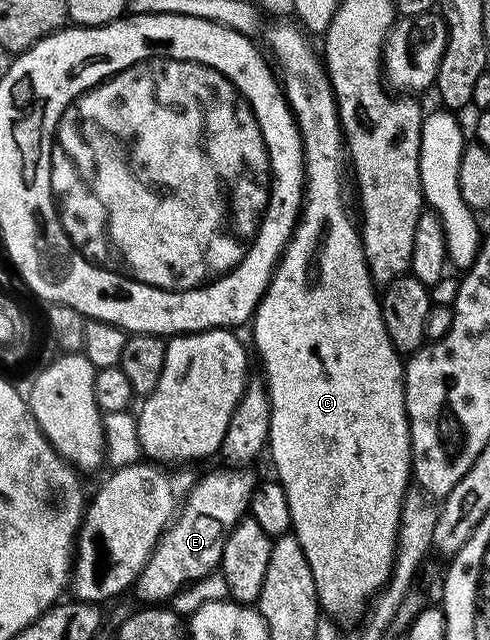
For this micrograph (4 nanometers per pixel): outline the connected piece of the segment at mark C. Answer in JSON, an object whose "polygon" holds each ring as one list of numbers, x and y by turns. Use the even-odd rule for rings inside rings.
{"polygon":[[281,21,269,35,269,47,277,54,276,66,285,70,283,75,283,90,293,117,297,120,297,128,301,134,301,148,305,151,305,193,303,206,293,229,289,244,273,270,273,279,265,296,259,301,257,310,251,320,253,327,253,343,257,346,257,355,261,358,261,367,266,387,269,388,269,404,271,405,271,429,269,430,268,454,273,454,273,463,277,466,276,482,283,485,283,493,287,493,287,505,291,509,291,531,297,536,299,545,303,545,303,554,307,557,307,565,311,565,311,577,315,577,317,602,322,612,334,620,357,619,366,614,371,600,388,584,389,574,393,572,393,560,397,558,397,530,401,524,401,506,405,500,405,492,410,490,413,473,413,450,411,449,411,433,409,418,405,408,405,363,402,356,391,345,391,337,387,337,387,329,383,325,381,300,378,288,373,286,373,279,367,269,365,254,361,248,361,232,355,222,355,215,349,212,345,204,345,171,347,175,347,151,341,133,341,122,337,116,337,99,329,84,329,74,325,71,322,56,313,52,309,44,310,36,300,26,292,27,289,21]]}

